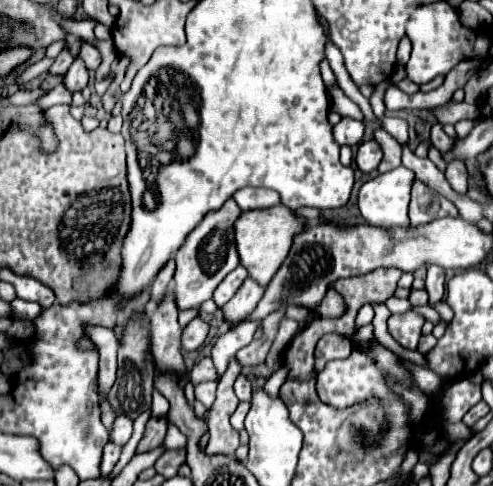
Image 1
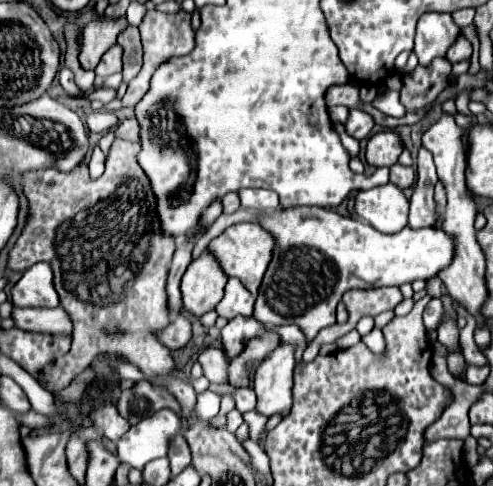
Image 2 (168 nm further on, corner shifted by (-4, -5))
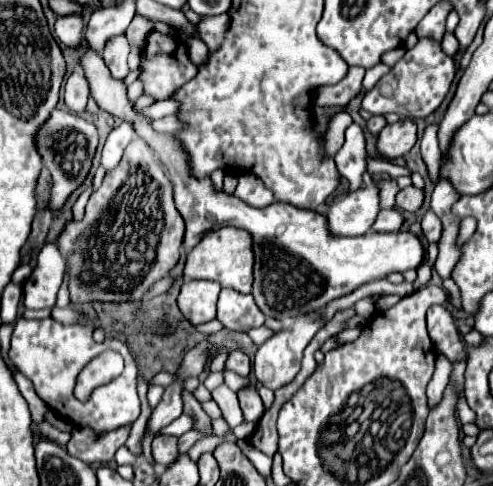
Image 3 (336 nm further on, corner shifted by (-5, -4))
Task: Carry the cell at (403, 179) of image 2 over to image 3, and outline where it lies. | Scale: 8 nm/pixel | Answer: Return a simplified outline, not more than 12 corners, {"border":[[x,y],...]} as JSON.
{"border":[[413,184],[399,190],[397,206],[409,212],[423,204],[423,190]]}

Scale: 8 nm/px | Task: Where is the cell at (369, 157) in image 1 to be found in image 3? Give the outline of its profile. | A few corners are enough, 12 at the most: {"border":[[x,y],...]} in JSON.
{"border":[[413,120],[387,124],[379,132],[383,158],[405,156],[417,140]]}

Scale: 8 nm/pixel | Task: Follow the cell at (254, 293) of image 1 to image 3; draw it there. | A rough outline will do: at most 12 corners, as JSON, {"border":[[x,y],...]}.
{"border":[[231,350],[227,370],[247,376],[251,360],[241,350]]}

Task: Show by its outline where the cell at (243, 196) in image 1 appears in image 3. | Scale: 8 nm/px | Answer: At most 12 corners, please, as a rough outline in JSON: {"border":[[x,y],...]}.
{"border":[[239,176],[235,196],[257,208],[273,192],[257,176]]}

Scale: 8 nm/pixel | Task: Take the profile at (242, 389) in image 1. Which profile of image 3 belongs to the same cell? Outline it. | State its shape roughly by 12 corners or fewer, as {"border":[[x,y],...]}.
{"border":[[255,388],[237,390],[245,422],[263,414]]}

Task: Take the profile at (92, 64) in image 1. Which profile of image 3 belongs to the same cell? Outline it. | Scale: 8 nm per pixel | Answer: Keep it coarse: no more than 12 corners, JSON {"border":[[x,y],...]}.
{"border":[[111,38],[101,52],[115,78],[129,74],[129,42]]}

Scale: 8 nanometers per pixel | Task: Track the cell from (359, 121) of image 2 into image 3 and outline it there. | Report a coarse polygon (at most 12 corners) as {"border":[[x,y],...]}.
{"border":[[441,44],[415,48],[365,92],[369,114],[427,118],[455,64]]}

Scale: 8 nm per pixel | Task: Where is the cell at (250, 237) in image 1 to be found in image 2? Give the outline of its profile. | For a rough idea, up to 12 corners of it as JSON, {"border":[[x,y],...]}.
{"border":[[236,223],[206,249],[256,295],[274,237]]}

